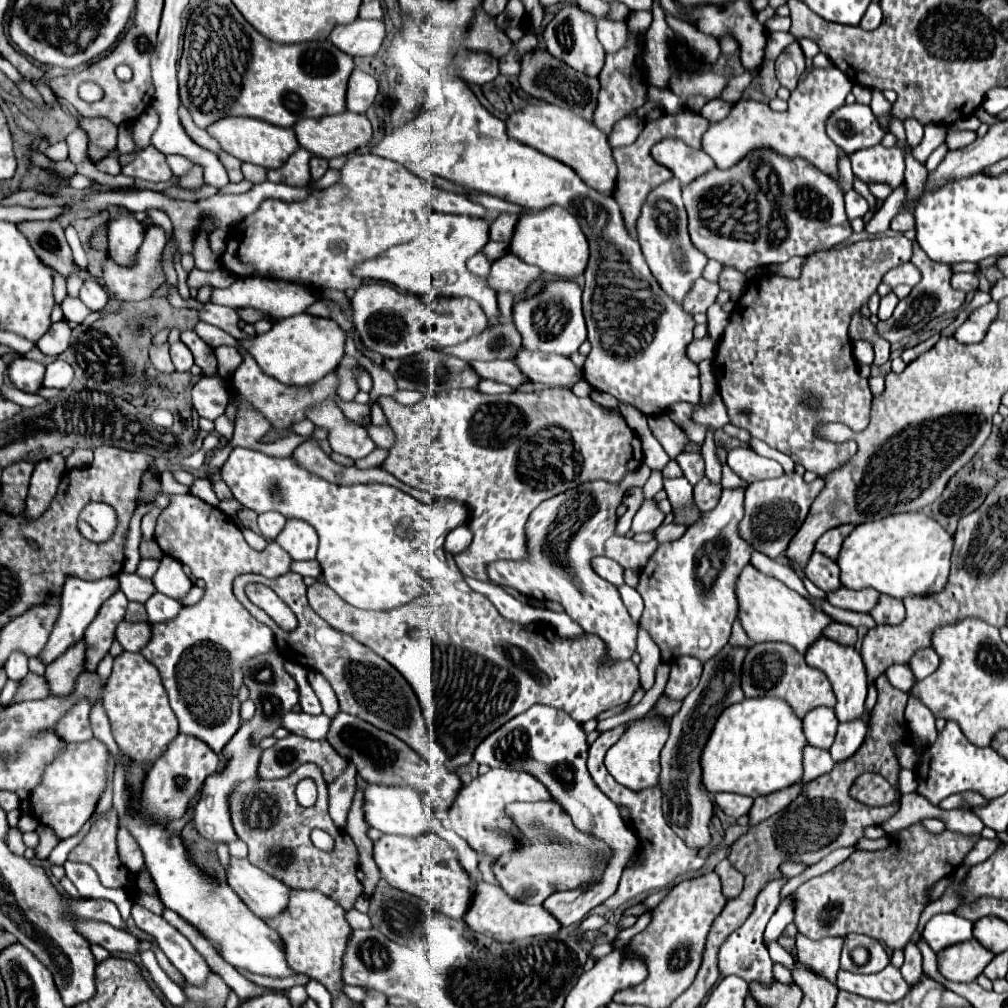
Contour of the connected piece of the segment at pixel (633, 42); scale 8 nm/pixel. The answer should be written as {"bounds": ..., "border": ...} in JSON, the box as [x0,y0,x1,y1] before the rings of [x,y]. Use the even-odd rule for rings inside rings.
{"bounds":[592,28,648,134],"border":[[[628,28],[628,44],[622,50],[606,56],[606,64],[600,72],[600,92],[598,92],[598,104],[594,108],[594,120],[592,120],[604,134],[610,134],[612,126],[618,120],[632,114],[636,108],[644,106],[648,100],[644,48],[646,48],[646,32],[636,32]]]}

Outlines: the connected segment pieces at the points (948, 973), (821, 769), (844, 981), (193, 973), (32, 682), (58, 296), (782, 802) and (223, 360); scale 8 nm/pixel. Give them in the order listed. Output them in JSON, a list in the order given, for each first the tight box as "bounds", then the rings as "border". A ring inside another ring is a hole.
[{"bounds":[936,940,994,982],"border":[[[966,940],[962,944],[954,944],[936,954],[938,972],[954,982],[974,982],[976,976],[988,966],[994,958],[990,950],[986,950],[978,940]]]},{"bounds":[802,746,834,782],"border":[[[806,746],[802,748],[802,766],[804,766],[804,782],[810,782],[834,768],[834,760],[830,758],[828,750]]]},{"bounds":[836,964,910,1002],"border":[[[888,964],[882,972],[878,974],[850,974],[846,970],[838,972],[838,982],[836,986],[840,990],[872,998],[872,1000],[882,1000],[882,1002],[898,1002],[910,992],[910,984],[902,980],[900,969]]]},{"bounds":[132,904,210,986],"border":[[[140,904],[132,906],[132,918],[138,928],[142,928],[144,932],[148,932],[156,938],[162,952],[168,956],[168,960],[180,970],[180,974],[190,984],[202,986],[206,982],[206,976],[210,974],[208,964],[194,950],[194,946],[182,934],[178,934],[178,930],[174,926],[170,926],[162,916],[152,914],[150,910],[146,910]]]},{"bounds":[10,674,48,704],"border":[[[28,674],[28,676],[20,682],[20,686],[18,686],[18,690],[16,690],[16,694],[14,694],[14,698],[12,698],[10,704],[18,704],[18,702],[24,702],[24,700],[44,698],[44,696],[46,696],[46,690],[48,690],[48,686],[46,686],[44,676]]]},{"bounds":[50,268,67,304],"border":[[[53,268],[50,269],[54,273],[54,300],[56,304],[61,304],[67,296],[66,278],[64,278],[61,274],[56,272]]]},{"bounds":[750,782,802,826],"border":[[[802,782],[794,784],[794,788],[784,788],[782,792],[772,792],[770,796],[758,796],[754,800],[754,806],[750,810],[750,826],[756,826],[770,818],[772,814],[784,810],[788,804],[792,804],[798,794],[802,792]]]},{"bounds":[216,346,242,378],"border":[[[230,346],[216,348],[216,358],[218,358],[218,370],[222,378],[230,378],[234,370],[242,364],[242,352]]]}]

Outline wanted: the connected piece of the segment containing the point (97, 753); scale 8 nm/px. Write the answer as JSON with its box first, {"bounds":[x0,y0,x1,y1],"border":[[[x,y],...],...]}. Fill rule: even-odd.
{"bounds":[30,738,108,840],"border":[[[96,738],[68,744],[66,750],[58,752],[58,756],[46,766],[42,784],[30,792],[32,816],[40,824],[54,830],[58,840],[66,840],[78,834],[80,826],[84,826],[84,822],[94,812],[94,806],[106,788],[106,758],[108,748]]]}

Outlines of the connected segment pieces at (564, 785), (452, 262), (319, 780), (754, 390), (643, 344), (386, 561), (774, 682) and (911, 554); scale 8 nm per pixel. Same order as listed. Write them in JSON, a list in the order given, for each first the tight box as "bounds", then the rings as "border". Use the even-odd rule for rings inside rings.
[{"bounds":[474,704,638,928],"border":[[[540,704],[506,722],[502,728],[490,734],[474,752],[474,760],[478,764],[488,764],[490,768],[510,766],[512,770],[530,772],[546,786],[550,796],[554,796],[554,800],[566,808],[566,812],[572,816],[574,824],[582,832],[592,832],[598,838],[602,838],[610,848],[614,848],[614,854],[608,860],[600,884],[584,884],[578,890],[558,892],[546,898],[544,908],[560,922],[562,928],[580,924],[596,906],[606,902],[616,892],[624,864],[628,862],[630,854],[638,844],[634,830],[622,822],[616,804],[606,794],[602,794],[600,788],[594,784],[586,768],[586,756],[588,744],[582,726],[576,720],[570,720],[566,712]]]},{"bounds":[354,214,498,318],"border":[[[432,214],[416,240],[394,246],[388,252],[382,252],[382,256],[362,262],[358,268],[354,268],[354,276],[358,276],[360,280],[390,282],[402,292],[418,294],[418,296],[434,292],[438,296],[470,298],[482,306],[486,316],[494,318],[498,316],[496,292],[486,284],[484,278],[472,274],[466,268],[466,260],[478,254],[488,242],[488,228],[490,228],[488,218],[480,220],[480,218],[468,218],[468,216]]]},{"bounds":[230,764,362,910],"border":[[[302,764],[290,776],[278,780],[244,780],[234,788],[234,796],[230,796],[230,816],[234,820],[234,832],[238,832],[238,838],[248,844],[248,860],[254,866],[276,880],[282,880],[290,888],[320,890],[328,898],[336,900],[344,910],[354,908],[354,900],[362,894],[362,884],[356,878],[358,850],[352,838],[330,820],[328,786],[316,764]],[[304,778],[312,778],[320,790],[320,798],[312,808],[302,808],[294,796],[296,784]],[[314,828],[330,832],[336,842],[332,852],[314,848],[310,840],[310,832]]]},{"bounds":[714,236,912,478],"border":[[[878,236],[842,250],[824,250],[806,256],[806,264],[802,266],[802,276],[798,280],[782,276],[760,276],[752,280],[740,296],[740,306],[730,316],[730,324],[726,326],[714,360],[718,390],[728,408],[730,422],[748,430],[752,438],[788,454],[796,464],[802,464],[820,478],[844,466],[856,454],[856,442],[848,440],[832,444],[818,436],[816,426],[842,422],[854,432],[862,432],[870,420],[872,392],[868,380],[858,374],[858,364],[852,356],[852,340],[848,336],[850,316],[876,292],[882,276],[908,262],[910,256],[912,240],[906,236]]]},{"bounds":[370,68,700,416],"border":[[[444,68],[444,84],[450,84],[450,102],[438,108],[438,112],[424,112],[418,118],[402,124],[394,132],[386,134],[372,150],[370,154],[392,160],[402,164],[412,174],[432,182],[434,178],[450,180],[464,188],[474,188],[478,192],[498,196],[506,202],[518,204],[522,208],[538,210],[546,208],[550,204],[558,204],[566,208],[570,214],[578,218],[578,224],[590,240],[590,260],[584,272],[586,284],[582,294],[582,306],[584,306],[584,318],[588,328],[588,342],[592,346],[590,354],[586,356],[586,362],[582,366],[582,374],[586,382],[610,396],[614,396],[620,402],[634,404],[642,414],[646,416],[658,416],[664,414],[672,404],[676,402],[688,402],[698,406],[700,402],[700,378],[698,378],[698,366],[686,356],[686,346],[692,342],[692,330],[696,326],[694,316],[684,312],[682,304],[676,300],[670,300],[666,292],[662,292],[658,280],[650,274],[650,268],[642,256],[638,240],[634,240],[626,226],[622,212],[618,208],[618,202],[602,196],[600,192],[588,188],[566,164],[560,164],[558,160],[524,146],[516,140],[510,140],[506,134],[506,124],[502,120],[496,120],[488,110],[482,108],[478,98],[472,94],[472,90],[452,74],[452,68]]]},{"bounds":[220,448,440,610],"border":[[[234,448],[228,460],[224,462],[220,474],[222,474],[222,480],[228,484],[228,488],[232,490],[234,498],[246,508],[258,514],[274,510],[286,518],[292,516],[292,518],[306,520],[312,528],[316,528],[320,538],[316,560],[320,564],[322,578],[326,578],[326,584],[344,602],[352,604],[354,608],[392,610],[412,602],[414,598],[430,590],[430,584],[422,578],[422,564],[426,558],[434,554],[434,550],[438,548],[436,542],[440,538],[440,530],[438,530],[438,522],[432,506],[426,506],[416,498],[404,494],[402,490],[380,482],[338,486],[308,472],[292,456],[276,458],[248,448]]]},{"bounds":[742,642,836,718],"border":[[[764,642],[752,646],[742,662],[742,690],[746,698],[752,696],[776,696],[786,700],[794,714],[802,718],[808,710],[816,706],[832,708],[836,704],[836,696],[830,688],[830,682],[822,672],[810,668],[804,662],[804,656],[798,654],[790,644],[782,642]]]},{"bounds":[838,512,952,598],"border":[[[920,512],[892,514],[882,520],[858,524],[838,554],[840,582],[850,590],[874,588],[892,598],[924,596],[940,592],[948,582],[952,536],[932,518]]]}]

